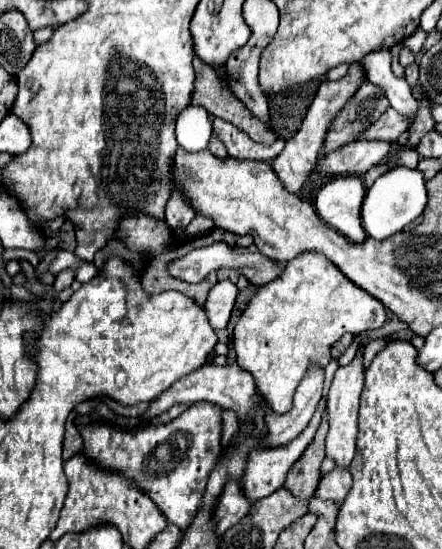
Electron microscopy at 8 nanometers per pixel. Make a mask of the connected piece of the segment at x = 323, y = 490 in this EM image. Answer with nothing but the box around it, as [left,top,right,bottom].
[316,468,352,504]

